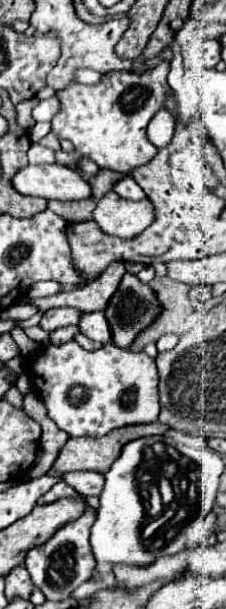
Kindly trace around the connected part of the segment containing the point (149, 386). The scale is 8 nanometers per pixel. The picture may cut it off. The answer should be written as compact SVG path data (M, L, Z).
M70 340L68 344L48 346L42 356L28 360L28 374L34 390L46 404L48 416L68 436L100 438L122 426L156 422L160 414L158 370L144 352L134 354L114 344L88 352Z

